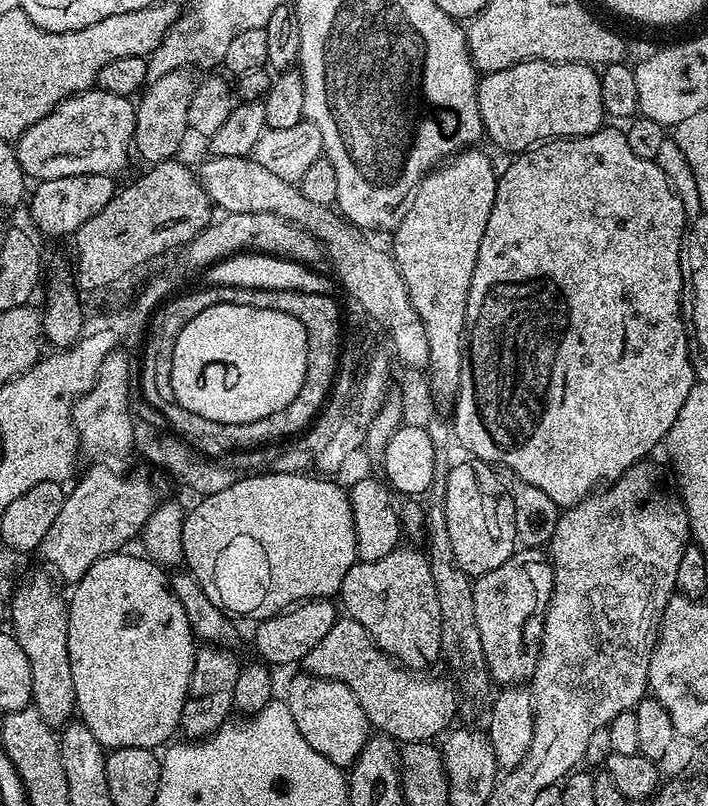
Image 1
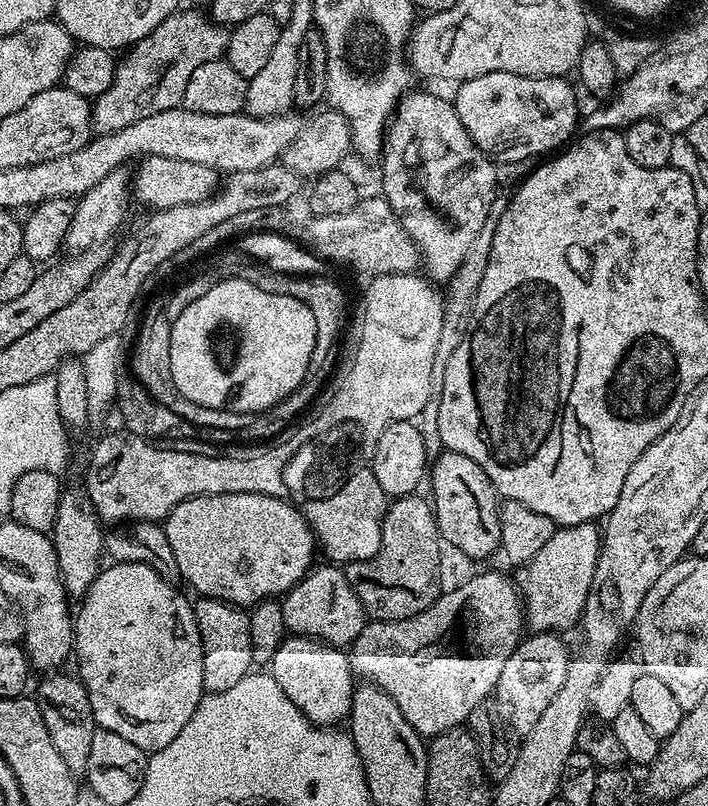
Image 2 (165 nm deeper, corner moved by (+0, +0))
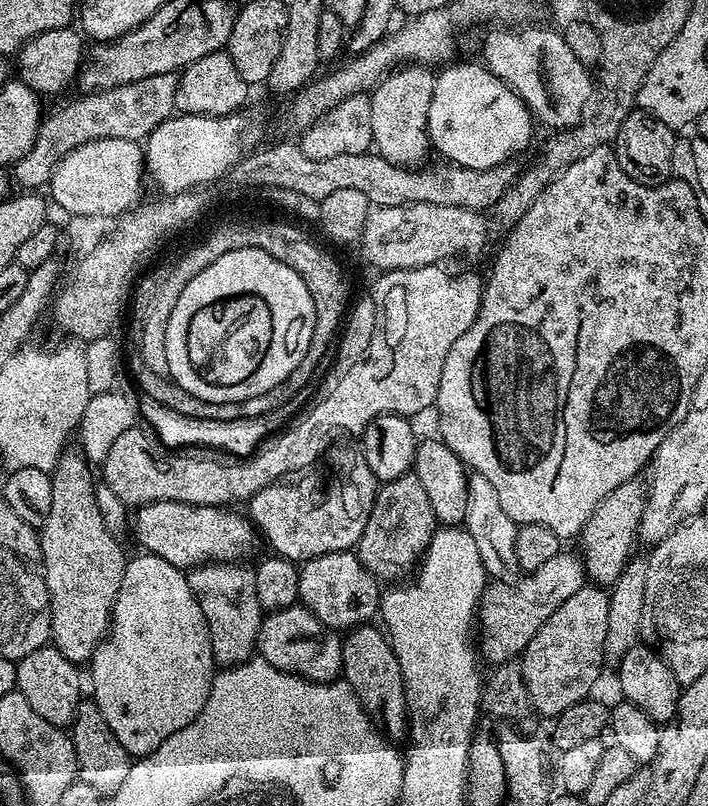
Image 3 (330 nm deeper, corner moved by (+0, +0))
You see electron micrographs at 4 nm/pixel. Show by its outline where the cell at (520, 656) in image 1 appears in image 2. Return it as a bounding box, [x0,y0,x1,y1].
[514,523,600,633]

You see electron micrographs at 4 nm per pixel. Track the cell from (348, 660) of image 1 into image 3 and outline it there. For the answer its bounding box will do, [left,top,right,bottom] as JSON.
[478,550,585,666]

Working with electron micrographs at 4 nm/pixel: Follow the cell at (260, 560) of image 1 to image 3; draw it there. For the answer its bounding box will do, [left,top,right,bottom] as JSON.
[134,502,258,570]

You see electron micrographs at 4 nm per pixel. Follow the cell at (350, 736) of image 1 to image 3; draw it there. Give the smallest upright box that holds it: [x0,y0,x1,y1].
[256,602,344,684]

